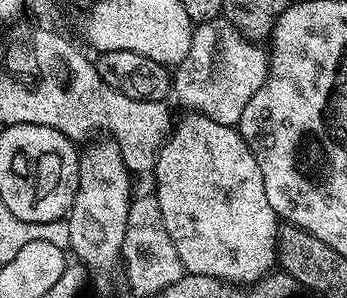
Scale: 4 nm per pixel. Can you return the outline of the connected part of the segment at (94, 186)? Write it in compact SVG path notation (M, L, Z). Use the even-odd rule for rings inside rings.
M96 138L85 148L88 149L80 152L78 190L66 219L69 224L71 255L76 255L73 257L84 264L93 277L98 278L106 275L120 257L122 238L126 238L126 214L130 193L133 191L133 177L124 165L115 140Z

